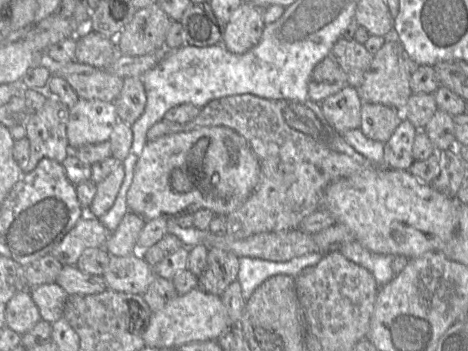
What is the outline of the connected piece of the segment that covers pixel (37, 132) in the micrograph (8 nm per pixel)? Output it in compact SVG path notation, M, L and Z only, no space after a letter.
M50 95L39 111L28 116L25 128L30 142L30 158L23 173L34 170L43 158L62 163L72 152L67 137L69 116L68 106Z

